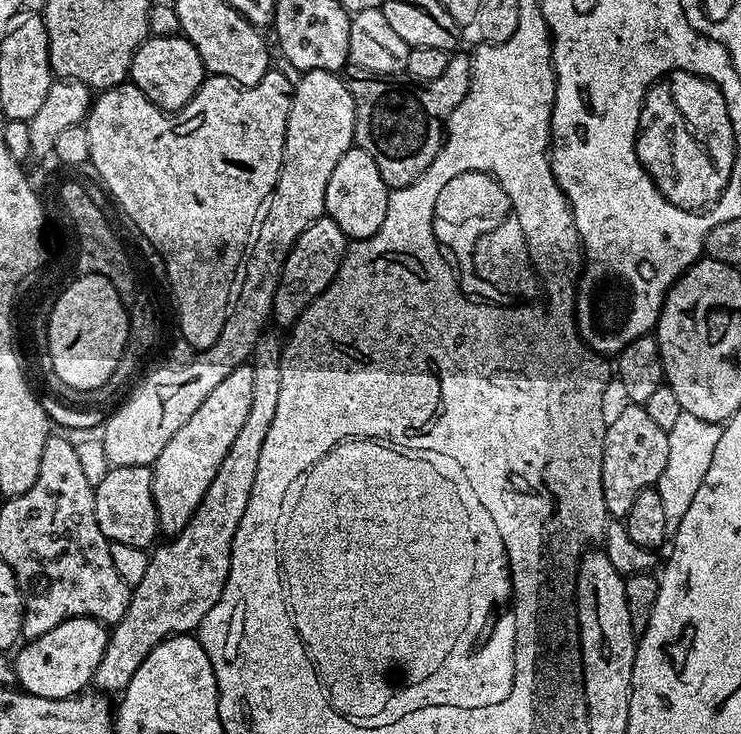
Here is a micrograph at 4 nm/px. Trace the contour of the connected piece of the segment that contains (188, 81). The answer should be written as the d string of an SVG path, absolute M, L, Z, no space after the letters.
M182 34L175 36L149 36L138 46L132 59L131 83L146 94L146 98L165 112L179 112L194 98L206 79L206 69L198 50Z

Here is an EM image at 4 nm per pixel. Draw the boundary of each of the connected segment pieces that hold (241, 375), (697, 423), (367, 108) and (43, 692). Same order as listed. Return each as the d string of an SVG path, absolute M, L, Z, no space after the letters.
M251 363L238 366L214 391L178 426L174 438L166 442L162 454L158 454L155 464L151 465L152 489L154 490L154 506L158 514L160 532L171 538L179 534L190 522L194 510L198 510L198 502L202 502L202 494L210 490L210 482L214 482L214 474L218 474L218 466L222 466L222 458L226 458L226 450L230 450L238 430L246 423L250 414L254 387L254 370Z
M683 412L678 416L678 422L668 431L670 442L670 458L666 462L666 470L662 470L662 478L658 491L662 494L662 506L666 510L666 530L675 534L686 511L694 502L698 489L702 486L702 478L710 468L710 461L714 456L714 449L721 438L722 426L696 418L694 414Z
M453 55L449 59L446 71L431 82L417 82L407 78L385 78L375 74L356 74L353 80L347 81L350 94L354 98L354 144L366 150L374 162L378 162L378 174L382 174L382 182L388 189L410 186L434 162L444 143L448 115L466 98L468 87L472 81L472 61L467 55Z
M79 616L54 626L54 630L36 640L28 640L25 648L21 647L14 656L19 687L32 696L55 700L80 695L92 684L92 675L98 670L98 662L102 662L106 650L108 634L109 629L100 621Z

